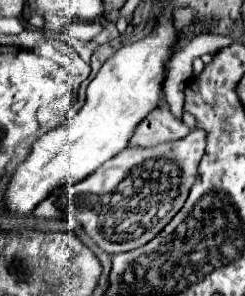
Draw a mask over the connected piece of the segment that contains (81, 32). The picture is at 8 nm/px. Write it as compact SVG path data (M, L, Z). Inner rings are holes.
M71 22L67 26L64 26L61 30L71 37L83 42L88 42L90 39L94 38L96 34L100 34L102 24L98 24L98 22L96 22L94 25L89 25L80 22Z

